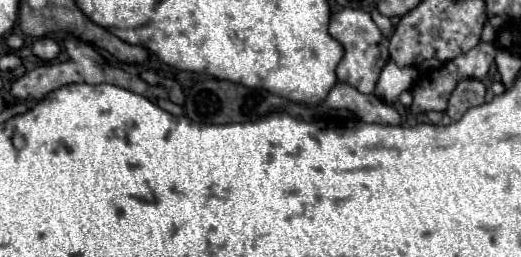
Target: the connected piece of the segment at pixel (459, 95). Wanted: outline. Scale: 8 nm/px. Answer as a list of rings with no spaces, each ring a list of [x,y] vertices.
[[[462,80],[462,82],[458,82],[454,94],[448,100],[446,114],[456,122],[464,116],[464,112],[468,108],[484,104],[486,102],[484,96],[486,96],[484,82],[480,82],[480,80]]]

